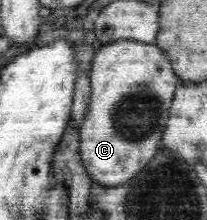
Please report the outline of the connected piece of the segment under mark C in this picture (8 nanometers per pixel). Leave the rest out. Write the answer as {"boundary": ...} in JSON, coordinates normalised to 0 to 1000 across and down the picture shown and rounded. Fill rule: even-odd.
{"boundary":[[[638,177],[541,186],[493,227],[473,227],[425,355],[444,364],[435,477],[415,541],[382,582],[396,745],[444,827],[464,823],[522,850],[570,845],[647,809],[657,782],[676,782],[686,764],[725,745],[725,727],[778,673],[802,577],[816,573],[812,509],[836,468],[841,409],[870,382],[870,364],[860,345],[841,345],[841,309],[802,291],[802,255],[763,236],[763,209],[725,209]]]}

